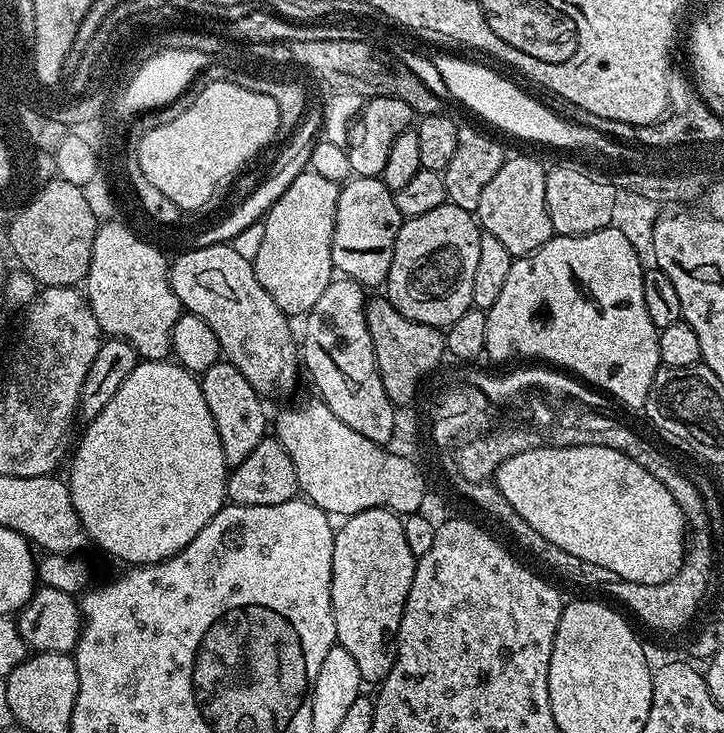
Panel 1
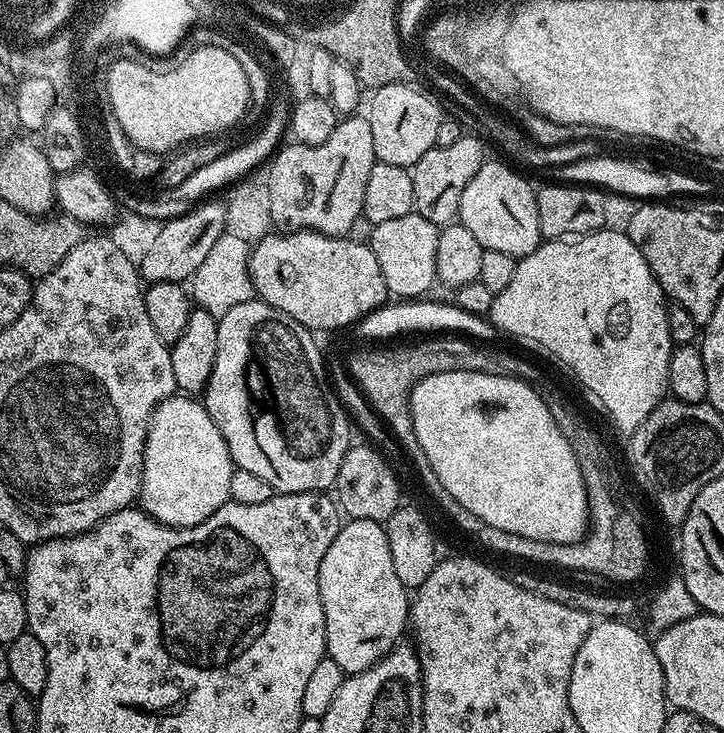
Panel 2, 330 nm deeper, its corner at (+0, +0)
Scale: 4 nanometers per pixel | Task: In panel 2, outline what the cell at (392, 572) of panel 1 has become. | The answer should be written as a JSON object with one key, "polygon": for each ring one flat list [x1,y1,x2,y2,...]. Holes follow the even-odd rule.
{"polygon":[[348,520,341,523,334,542,330,542,330,550,326,550,326,558,322,558,322,566,318,570,318,586,326,618,326,656,327,659,338,662,345,674,361,672,374,666,396,647,403,632,405,635,410,592,394,571,388,530,381,521]]}

